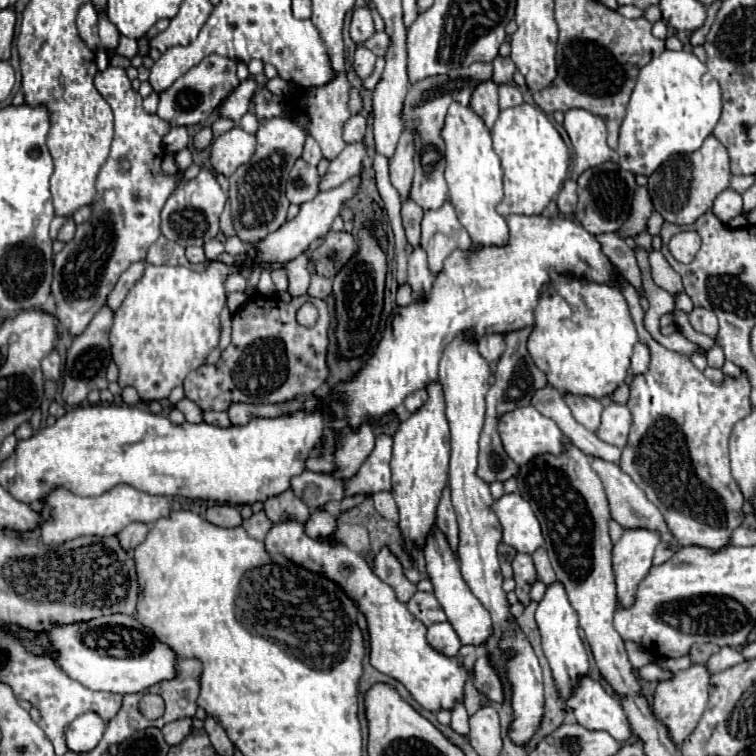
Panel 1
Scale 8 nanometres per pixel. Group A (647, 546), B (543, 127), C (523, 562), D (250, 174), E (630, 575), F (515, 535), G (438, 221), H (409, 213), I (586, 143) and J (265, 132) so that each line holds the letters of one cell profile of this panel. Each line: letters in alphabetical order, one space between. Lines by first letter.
A E
B
C
D J
F
G
H
I

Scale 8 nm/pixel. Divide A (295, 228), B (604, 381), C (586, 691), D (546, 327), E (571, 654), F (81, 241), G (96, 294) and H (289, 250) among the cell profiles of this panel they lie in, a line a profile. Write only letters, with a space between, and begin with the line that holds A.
A H
B D
C
E
F G

